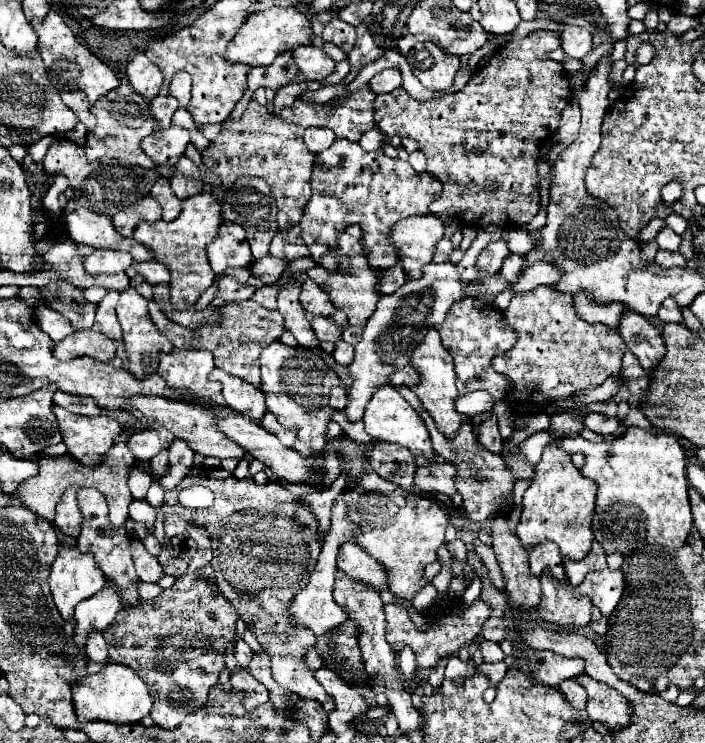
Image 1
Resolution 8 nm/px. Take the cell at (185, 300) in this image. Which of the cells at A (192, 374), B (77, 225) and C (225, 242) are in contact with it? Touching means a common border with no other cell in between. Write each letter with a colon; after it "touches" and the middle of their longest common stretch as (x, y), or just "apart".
A: apart
B: touches (145, 245)
C: touches (206, 251)

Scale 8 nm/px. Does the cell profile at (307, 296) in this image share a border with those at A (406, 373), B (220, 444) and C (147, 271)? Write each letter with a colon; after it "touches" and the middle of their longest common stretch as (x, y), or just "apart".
A: apart
B: apart
C: apart

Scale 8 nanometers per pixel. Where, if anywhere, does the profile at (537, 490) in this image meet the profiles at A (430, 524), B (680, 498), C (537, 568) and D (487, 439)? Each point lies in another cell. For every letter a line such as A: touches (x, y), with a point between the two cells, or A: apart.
A: apart
B: touches (595, 500)
C: touches (552, 542)
D: apart

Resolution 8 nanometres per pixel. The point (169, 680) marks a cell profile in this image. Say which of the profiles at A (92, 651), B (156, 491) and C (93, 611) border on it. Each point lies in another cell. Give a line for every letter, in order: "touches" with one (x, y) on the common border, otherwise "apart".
A: touches (106, 646)
B: apart
C: touches (114, 619)

